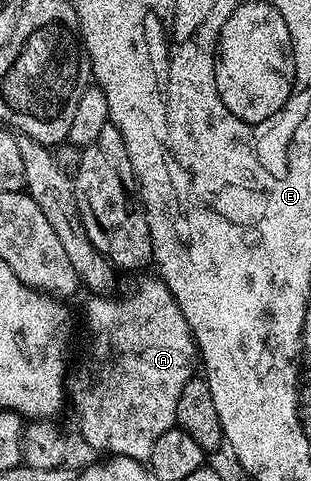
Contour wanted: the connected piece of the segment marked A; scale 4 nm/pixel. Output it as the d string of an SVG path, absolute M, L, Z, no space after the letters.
M151 275L146 277L138 286L134 293L127 297L114 297L115 295L90 295L86 301L86 333L90 336L90 346L86 349L86 358L78 365L78 374L72 377L72 405L78 408L78 429L82 432L82 437L94 449L103 449L106 455L130 456L134 460L143 463L149 462L152 455L152 447L156 447L156 439L164 435L164 431L175 428L176 425L176 403L180 403L180 391L184 391L184 385L196 376L196 369L200 361L198 347L194 343L194 336L190 333L188 323L168 287L162 282L161 277Z

